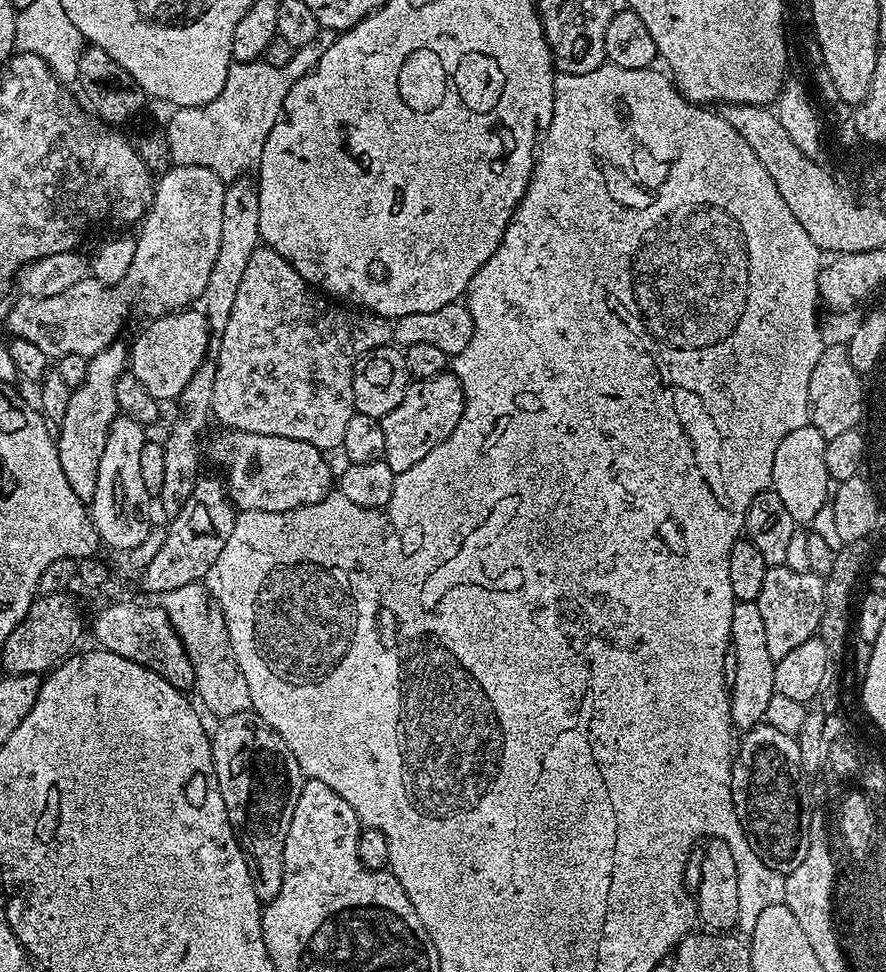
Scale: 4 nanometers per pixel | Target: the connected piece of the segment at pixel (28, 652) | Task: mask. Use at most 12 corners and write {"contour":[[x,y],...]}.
{"contour":[[72,594],[37,595],[2,646],[17,676],[47,673],[86,632]]}

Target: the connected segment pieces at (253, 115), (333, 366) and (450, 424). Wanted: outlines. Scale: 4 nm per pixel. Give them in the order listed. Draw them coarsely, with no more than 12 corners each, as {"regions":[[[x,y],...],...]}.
{"regions":[[[320,38],[281,68],[232,63],[214,102],[173,111],[172,164],[225,182],[259,169],[290,86]],[[250,262],[211,415],[339,449],[389,317]],[[452,371],[412,380],[390,414],[384,461],[394,473],[454,434],[464,391]]]}

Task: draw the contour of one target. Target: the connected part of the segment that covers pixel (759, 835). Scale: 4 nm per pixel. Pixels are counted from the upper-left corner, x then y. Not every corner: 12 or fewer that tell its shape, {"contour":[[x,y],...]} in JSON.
{"contour":[[739,737],[732,801],[770,870],[806,859],[810,776],[797,737]]}

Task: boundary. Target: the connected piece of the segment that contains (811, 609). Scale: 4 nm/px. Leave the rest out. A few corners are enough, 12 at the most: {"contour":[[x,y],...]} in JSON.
{"contour":[[769,566],[756,605],[778,661],[815,637],[825,577]]}

